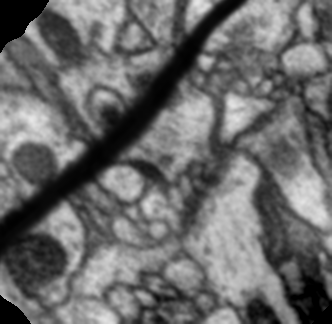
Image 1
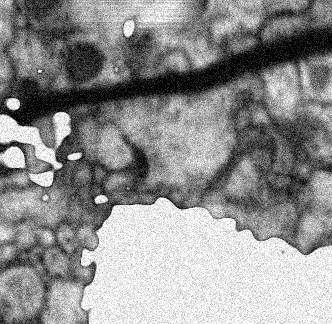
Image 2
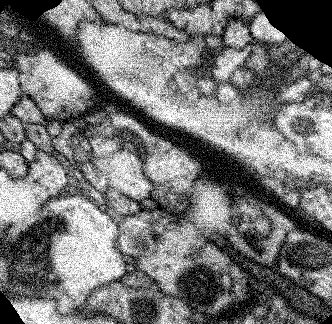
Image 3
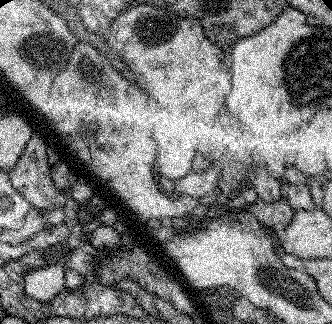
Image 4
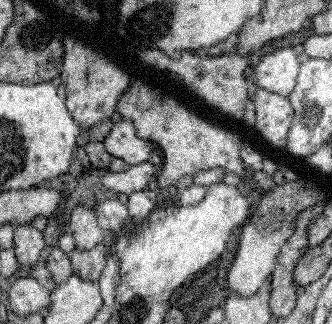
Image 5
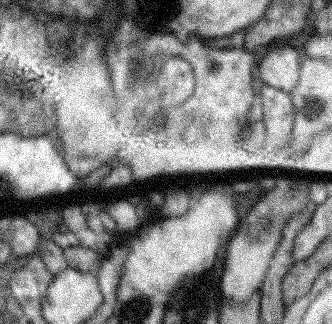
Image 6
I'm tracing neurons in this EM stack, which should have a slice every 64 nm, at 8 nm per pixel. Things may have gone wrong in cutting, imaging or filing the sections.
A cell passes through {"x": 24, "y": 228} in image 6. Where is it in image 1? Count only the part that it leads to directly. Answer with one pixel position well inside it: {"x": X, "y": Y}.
{"x": 126, "y": 303}

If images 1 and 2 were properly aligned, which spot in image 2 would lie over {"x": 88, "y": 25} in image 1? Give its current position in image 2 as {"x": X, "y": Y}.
{"x": 220, "y": 7}

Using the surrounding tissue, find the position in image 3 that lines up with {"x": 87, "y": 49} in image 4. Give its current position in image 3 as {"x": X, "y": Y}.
{"x": 257, "y": 262}

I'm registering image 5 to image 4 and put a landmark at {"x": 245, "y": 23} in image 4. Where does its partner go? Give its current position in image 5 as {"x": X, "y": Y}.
{"x": 30, "y": 72}

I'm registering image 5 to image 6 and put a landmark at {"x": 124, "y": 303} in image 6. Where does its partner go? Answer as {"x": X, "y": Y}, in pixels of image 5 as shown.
{"x": 123, "y": 303}

